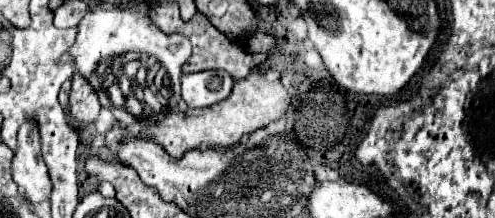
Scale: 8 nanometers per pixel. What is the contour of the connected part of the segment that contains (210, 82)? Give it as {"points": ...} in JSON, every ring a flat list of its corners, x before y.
{"points":[[221,69,191,73,181,77,183,101,189,107,211,107,225,97,233,89,233,77]]}

